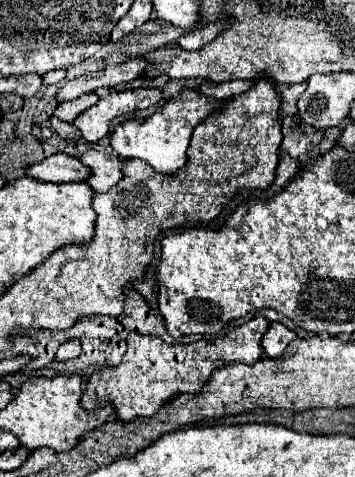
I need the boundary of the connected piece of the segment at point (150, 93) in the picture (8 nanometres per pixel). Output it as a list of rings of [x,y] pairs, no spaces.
[[[135,88],[121,90],[101,98],[91,110],[83,112],[75,126],[81,130],[85,142],[99,142],[109,132],[109,122],[121,114],[129,114],[141,108],[149,108],[163,100],[163,88]]]

